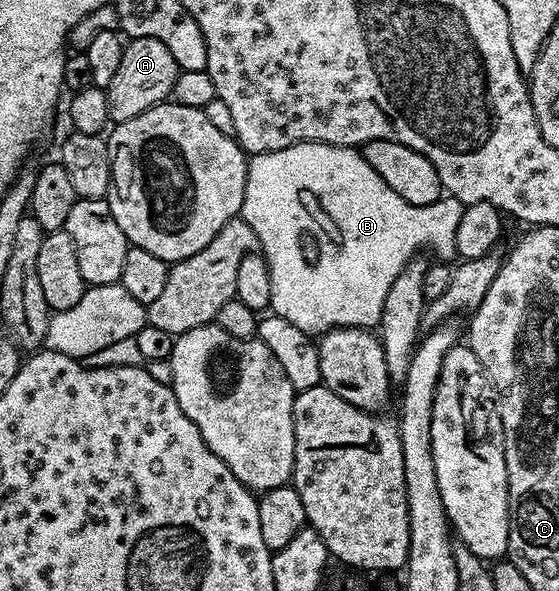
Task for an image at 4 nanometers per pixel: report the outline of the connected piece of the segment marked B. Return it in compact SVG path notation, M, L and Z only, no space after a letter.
M303 142L295 146L287 146L283 150L258 152L250 155L248 161L247 186L245 187L245 197L240 215L247 222L247 226L251 226L251 230L255 230L259 252L269 263L272 311L303 332L324 334L331 328L376 329L381 323L383 302L387 298L387 290L391 290L391 282L395 282L395 278L399 278L399 274L405 269L409 260L425 250L421 248L430 244L441 255L438 256L441 258L445 258L448 252L453 254L457 251L455 230L459 230L459 218L463 211L462 204L448 194L442 195L441 199L431 202L427 206L415 206L403 198L399 198L399 194L395 194L395 190L391 190L391 186L387 186L387 182L383 182L383 178L379 178L379 174L375 174L375 170L371 170L371 166L357 148L342 148L340 144Z

